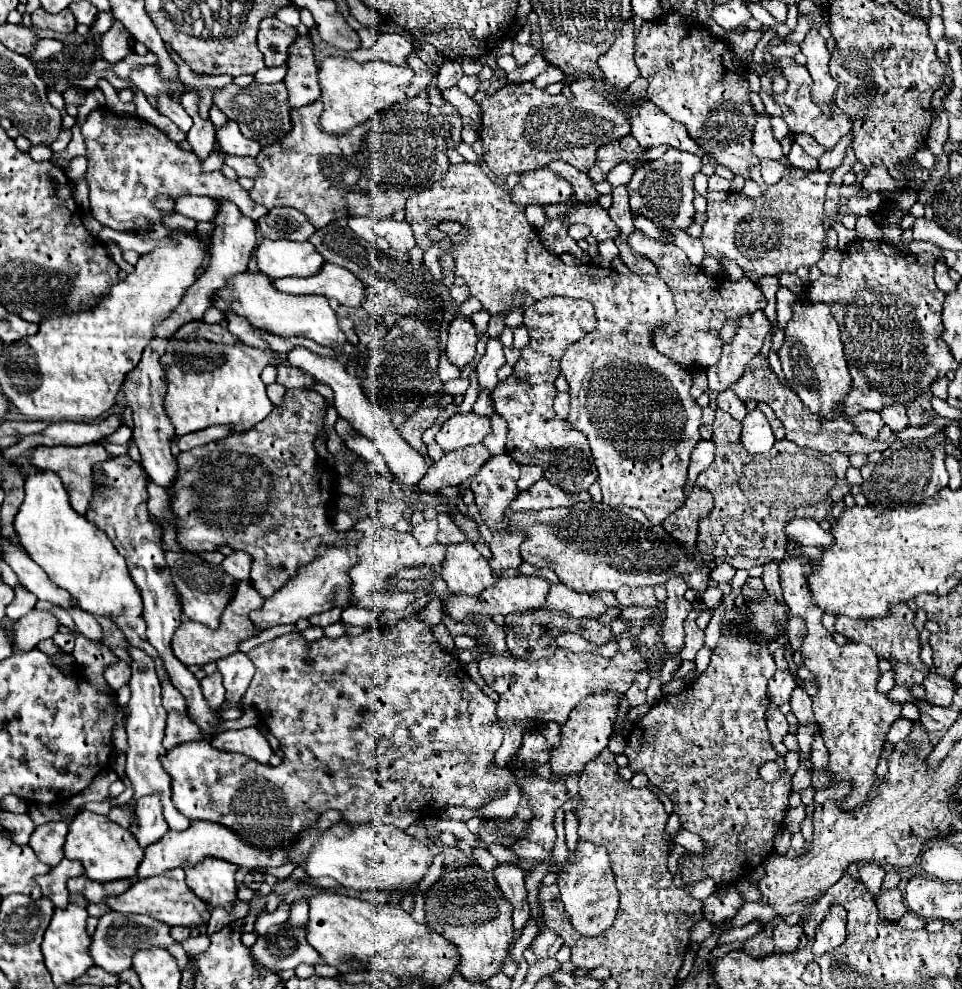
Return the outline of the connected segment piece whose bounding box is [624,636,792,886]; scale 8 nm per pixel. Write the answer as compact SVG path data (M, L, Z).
M720 636L718 646L712 650L710 666L692 684L684 686L674 696L662 696L650 712L638 720L632 728L628 748L628 766L634 772L644 772L650 784L658 786L672 802L674 812L680 816L682 828L690 830L706 840L714 864L716 884L730 884L740 876L748 876L762 860L774 850L774 834L784 820L788 798L792 792L792 778L782 770L782 778L774 784L760 780L758 768L766 760L776 760L784 766L784 758L774 750L770 742L770 730L766 726L766 708L770 704L766 696L768 678L776 672L776 664L766 646L758 646L748 638Z

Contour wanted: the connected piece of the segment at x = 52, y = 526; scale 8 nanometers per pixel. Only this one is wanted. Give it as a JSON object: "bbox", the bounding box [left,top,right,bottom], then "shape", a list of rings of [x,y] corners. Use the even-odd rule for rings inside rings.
{"bbox":[14,470,158,658],"shape":[[[36,470],[28,474],[24,478],[24,494],[24,502],[14,516],[14,530],[24,550],[28,550],[28,556],[38,562],[52,582],[68,590],[82,610],[110,616],[132,646],[144,650],[152,658],[158,658],[156,648],[152,648],[146,640],[146,624],[140,618],[140,592],[132,584],[126,562],[120,554],[116,554],[112,540],[98,526],[88,522],[86,516],[80,516],[76,510],[72,510],[68,492],[64,490],[58,474],[50,470]]]}

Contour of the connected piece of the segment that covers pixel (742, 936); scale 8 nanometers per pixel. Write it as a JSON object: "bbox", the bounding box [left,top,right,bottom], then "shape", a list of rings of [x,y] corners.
{"bbox":[718,920,762,944],"shape":[[[752,920],[750,924],[742,926],[742,928],[732,928],[728,932],[724,932],[718,940],[718,944],[728,944],[728,942],[746,942],[752,936],[756,936],[756,932],[762,930],[762,924],[758,920]]]}

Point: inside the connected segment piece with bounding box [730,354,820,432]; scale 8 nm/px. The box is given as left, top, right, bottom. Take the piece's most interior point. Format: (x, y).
(758, 382)

